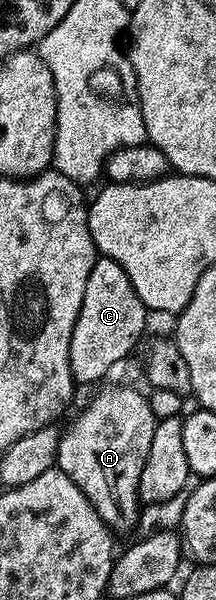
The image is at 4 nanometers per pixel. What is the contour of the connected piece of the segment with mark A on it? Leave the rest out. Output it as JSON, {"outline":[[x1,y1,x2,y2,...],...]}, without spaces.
{"outline":[[101,386,96,396,88,403,88,408,77,417,72,423,69,431,65,430,60,437,60,444,56,450,56,467,66,473,66,477,70,477,70,481,74,481,74,485,78,485,78,489,82,489,82,493,86,493,86,497,90,501,90,505,94,505,94,509,98,513,98,517,102,517,102,521,106,524,109,531,119,533,119,531,132,531,136,526,138,512,141,510,140,494,138,493,138,481,142,477,142,465,146,465,146,457,150,453,150,441,154,441,154,429,158,420,154,417,154,413,148,404,148,395,145,392,135,391,132,387,104,387]]}

